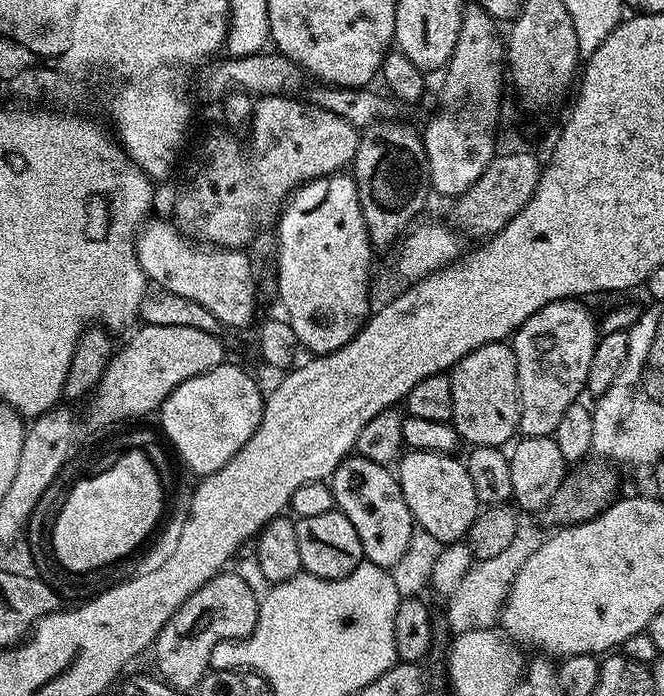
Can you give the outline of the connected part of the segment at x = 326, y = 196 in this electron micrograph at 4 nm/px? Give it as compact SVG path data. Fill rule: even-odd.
M337 174L334 176L323 176L317 180L310 180L306 184L301 184L295 192L292 193L290 199L285 203L280 210L278 217L278 229L280 228L280 240L278 236L278 243L275 245L274 255L274 273L276 275L276 296L278 300L284 303L283 315L286 317L288 324L294 330L296 335L297 345L301 349L309 348L309 353L323 354L326 352L333 352L342 346L346 346L346 342L350 342L358 334L358 330L368 319L370 315L370 307L368 308L368 279L372 276L372 255L374 249L372 247L372 240L368 237L366 230L366 222L362 218L362 206L358 198L358 186L356 181L348 174Z

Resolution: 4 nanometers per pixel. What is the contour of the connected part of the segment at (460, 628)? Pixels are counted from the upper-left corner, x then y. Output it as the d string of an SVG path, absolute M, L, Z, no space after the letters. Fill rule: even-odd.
M528 522L523 523L518 533L514 534L513 541L497 557L477 561L470 567L446 600L448 602L446 614L451 633L457 635L495 625L503 609L505 598L508 597L509 588L518 570L521 569L522 563L526 562L526 558L530 558L539 546L542 546L545 539L545 532L543 533L538 527Z

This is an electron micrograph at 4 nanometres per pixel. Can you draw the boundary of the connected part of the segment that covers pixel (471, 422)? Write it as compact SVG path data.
M507 343L487 344L466 354L451 368L448 381L450 394L454 394L450 423L465 445L498 448L517 435L520 395L516 392L516 356Z

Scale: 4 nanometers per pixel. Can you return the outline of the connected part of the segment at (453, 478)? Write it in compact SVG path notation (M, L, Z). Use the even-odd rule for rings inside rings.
M408 450L398 461L398 479L413 521L421 533L433 535L441 546L463 541L482 505L474 494L467 463L446 452Z

